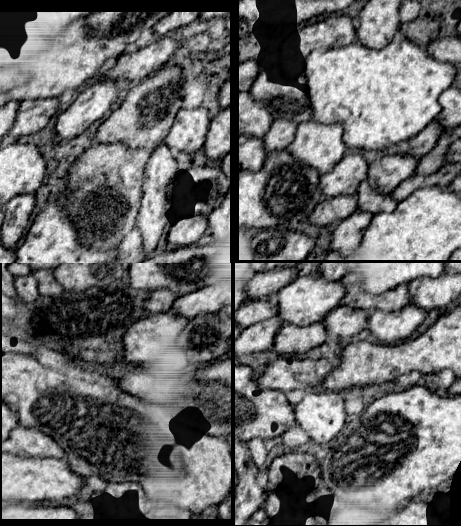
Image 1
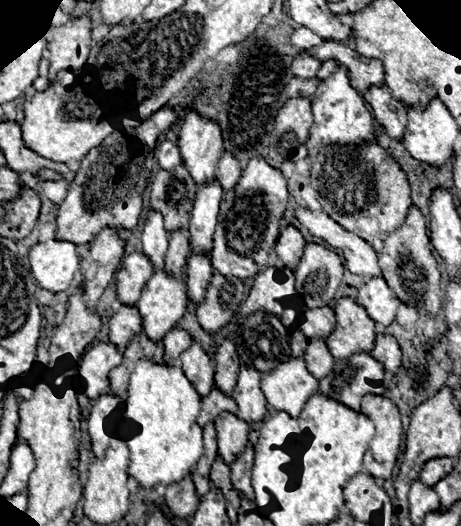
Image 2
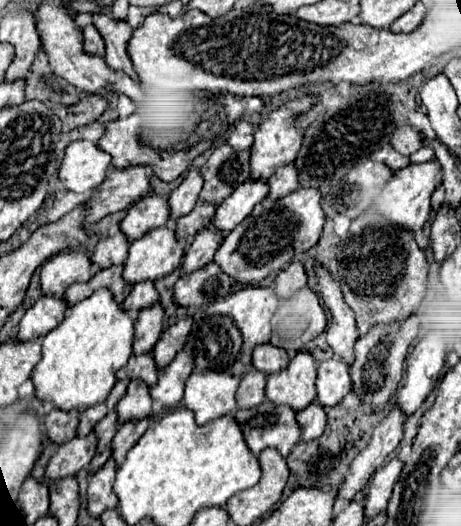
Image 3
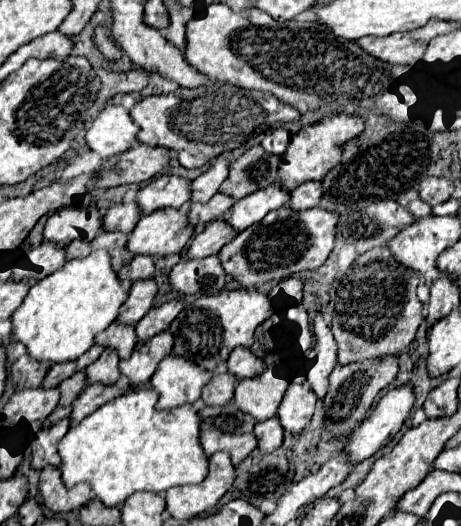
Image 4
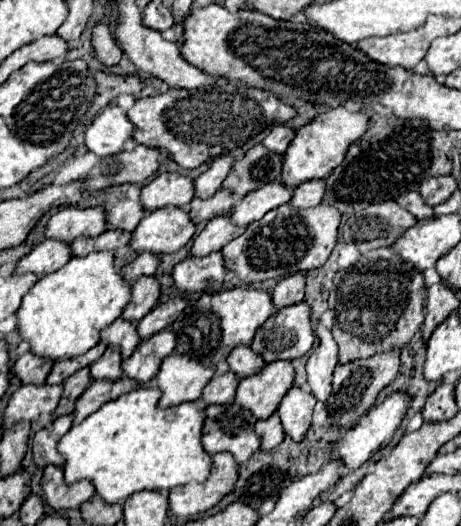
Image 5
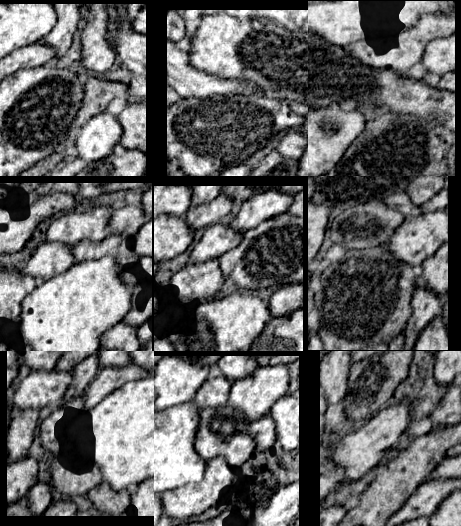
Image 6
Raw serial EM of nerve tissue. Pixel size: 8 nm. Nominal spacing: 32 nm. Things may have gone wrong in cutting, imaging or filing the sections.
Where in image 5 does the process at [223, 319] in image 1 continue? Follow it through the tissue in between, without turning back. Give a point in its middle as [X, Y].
[259, 167]

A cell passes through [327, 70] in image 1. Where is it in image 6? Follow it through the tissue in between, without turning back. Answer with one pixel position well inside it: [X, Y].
[141, 432]

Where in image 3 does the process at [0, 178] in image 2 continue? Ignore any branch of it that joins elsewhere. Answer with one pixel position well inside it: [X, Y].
[63, 41]

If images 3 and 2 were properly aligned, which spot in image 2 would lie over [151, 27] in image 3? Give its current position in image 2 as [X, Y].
[32, 113]

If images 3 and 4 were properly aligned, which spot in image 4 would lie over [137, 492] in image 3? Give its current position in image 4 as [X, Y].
[80, 459]

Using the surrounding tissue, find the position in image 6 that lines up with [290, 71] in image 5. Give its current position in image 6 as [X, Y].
[303, 80]

